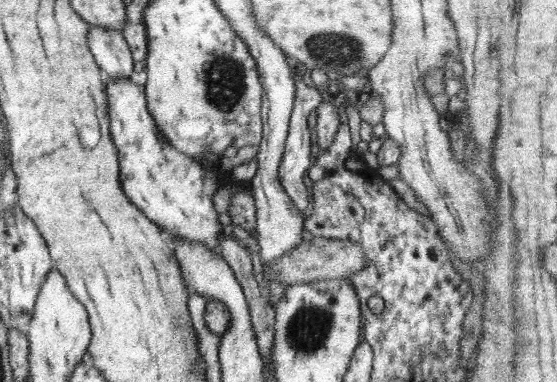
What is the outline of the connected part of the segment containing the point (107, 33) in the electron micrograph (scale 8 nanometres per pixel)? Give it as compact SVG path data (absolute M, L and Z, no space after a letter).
M89 25L87 45L105 77L131 77L133 55L121 30Z

